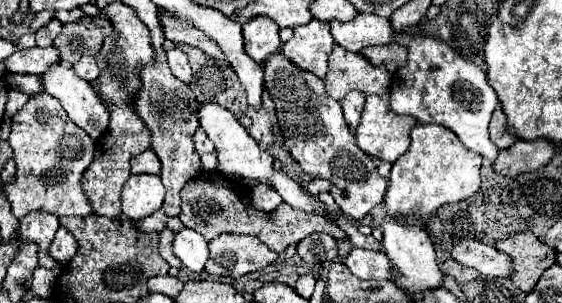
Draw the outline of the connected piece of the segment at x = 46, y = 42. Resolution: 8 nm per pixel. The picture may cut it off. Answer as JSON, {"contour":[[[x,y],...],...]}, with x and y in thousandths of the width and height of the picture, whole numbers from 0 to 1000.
{"contour":[[[91,63],[80,89],[73,89],[66,109],[62,109],[62,129],[66,129],[66,149],[69,155],[87,155],[87,149],[94,149],[94,129],[109,109],[109,69],[101,69],[101,63]]]}

